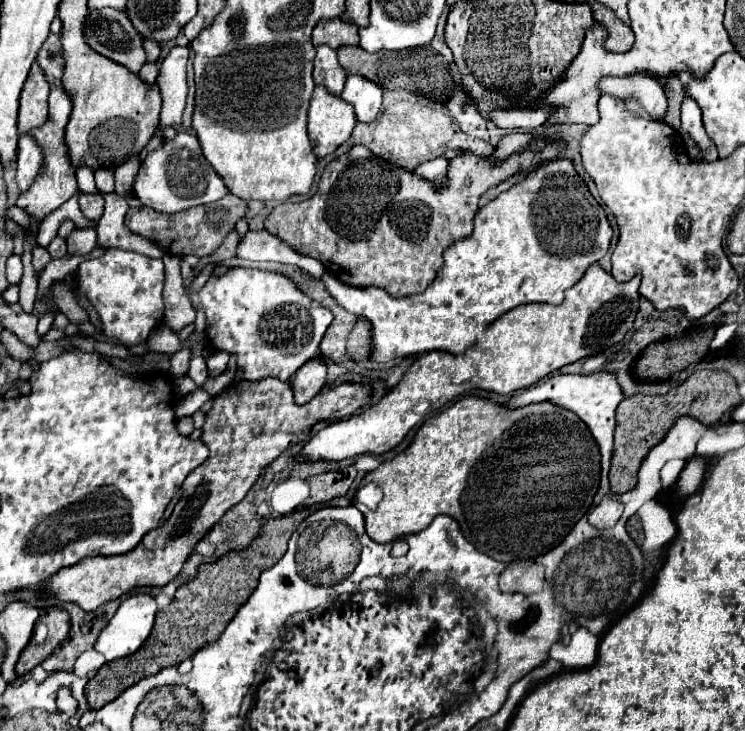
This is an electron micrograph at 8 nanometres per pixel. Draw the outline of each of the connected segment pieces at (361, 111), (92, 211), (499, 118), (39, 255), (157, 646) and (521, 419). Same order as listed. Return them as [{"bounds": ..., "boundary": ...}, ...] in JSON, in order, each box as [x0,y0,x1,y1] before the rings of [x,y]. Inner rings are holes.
[{"bounds":[343,76,381,122],"boundary":[[[347,76],[343,100],[355,108],[355,116],[359,122],[375,120],[381,108],[381,88],[363,76]]]},{"bounds":[79,192,103,222],"boundary":[[[79,192],[79,208],[87,220],[99,222],[99,218],[103,216],[103,196]]]},{"bounds":[489,108,551,130],"boundary":[[[541,108],[541,110],[493,110],[489,114],[489,120],[507,130],[537,130],[539,126],[545,124],[549,118],[551,108]]]},{"bounds":[32,243,52,274],"boundary":[[[37,243],[33,244],[32,265],[37,274],[42,272],[51,260],[52,258],[46,248],[39,246]]]},{"bounds":[85,516,293,710],"boundary":[[[293,516],[271,518],[261,536],[253,540],[249,548],[233,550],[213,564],[203,564],[193,580],[177,588],[177,594],[171,600],[171,604],[157,612],[149,640],[133,656],[103,664],[101,670],[95,674],[95,678],[87,682],[85,698],[89,708],[93,710],[103,708],[107,702],[115,700],[121,692],[131,688],[141,678],[153,676],[167,666],[181,664],[183,660],[191,658],[201,646],[215,642],[229,624],[229,620],[235,616],[239,606],[245,604],[247,598],[257,588],[261,572],[271,568],[285,554],[291,534],[293,534]]]},{"bounds":[359,398,601,562],"boundary":[[[461,398],[443,412],[429,416],[407,450],[365,474],[361,484],[375,482],[383,492],[375,510],[359,508],[365,516],[369,538],[375,542],[393,542],[403,534],[425,530],[435,516],[449,514],[451,518],[457,518],[463,534],[477,550],[499,562],[539,558],[565,540],[573,526],[589,512],[599,488],[601,454],[589,428],[573,412],[549,402],[529,404],[517,410],[501,406],[497,416],[487,412],[491,412],[491,408],[485,398]]]}]

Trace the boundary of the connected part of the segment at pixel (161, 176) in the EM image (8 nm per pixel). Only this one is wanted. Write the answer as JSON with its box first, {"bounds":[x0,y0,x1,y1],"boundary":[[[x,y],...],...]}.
{"bounds":[133,130,229,214],"boundary":[[[181,130],[175,134],[175,138],[163,140],[163,144],[141,162],[141,168],[133,182],[133,194],[147,208],[165,214],[175,214],[191,206],[215,202],[221,196],[229,194],[229,190],[221,182],[213,166],[205,160],[197,136],[189,134],[187,130]]]}

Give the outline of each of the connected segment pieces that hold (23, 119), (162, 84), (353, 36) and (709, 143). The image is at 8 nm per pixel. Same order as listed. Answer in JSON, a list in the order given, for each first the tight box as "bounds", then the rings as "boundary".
[{"bounds":[19,62,49,134],"boundary":[[[33,62],[29,76],[25,80],[25,88],[21,92],[21,112],[19,112],[19,130],[25,134],[33,128],[39,128],[47,122],[47,96],[49,84],[39,64]]]},{"bounds":[157,46,189,126],"boundary":[[[175,46],[167,58],[161,64],[161,74],[157,78],[157,86],[163,96],[163,108],[161,108],[161,124],[173,126],[181,122],[181,114],[185,108],[185,96],[187,96],[187,64],[189,48]]]},{"bounds":[313,18,359,50],"boundary":[[[341,18],[325,20],[315,26],[313,44],[315,46],[327,44],[333,50],[337,50],[341,46],[359,46],[359,26],[347,24]]]},{"bounds":[681,98,717,162],"boundary":[[[685,98],[683,106],[681,106],[681,134],[689,136],[701,148],[705,162],[715,162],[717,160],[717,148],[715,148],[713,140],[707,136],[707,132],[703,128],[701,110],[689,98]]]}]

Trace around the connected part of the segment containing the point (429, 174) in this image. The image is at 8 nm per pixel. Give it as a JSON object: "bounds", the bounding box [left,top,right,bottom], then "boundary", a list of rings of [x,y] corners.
{"bounds":[415,156,449,186],"boundary":[[[439,156],[439,158],[433,158],[433,160],[427,160],[427,162],[419,164],[419,166],[415,168],[415,172],[417,172],[419,176],[427,178],[429,182],[433,182],[433,184],[437,184],[437,186],[441,186],[441,184],[445,182],[447,164],[449,164],[449,160],[445,160],[443,156]]]}

